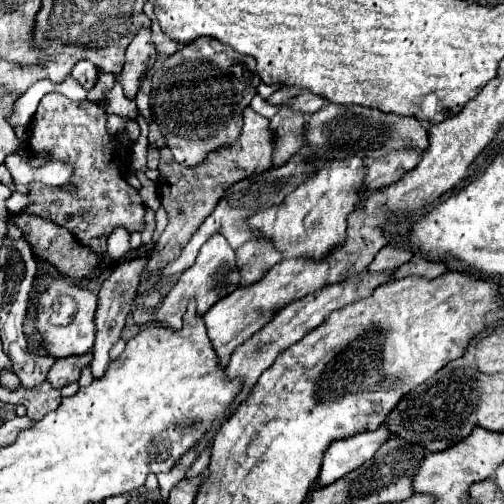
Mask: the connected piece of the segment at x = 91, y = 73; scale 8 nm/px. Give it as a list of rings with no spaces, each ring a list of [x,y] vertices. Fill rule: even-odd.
[[[79,62],[79,64],[75,64],[71,76],[85,88],[90,90],[93,87],[93,82],[95,82],[97,76],[99,76],[99,70],[93,68],[93,64],[89,64],[89,62]]]

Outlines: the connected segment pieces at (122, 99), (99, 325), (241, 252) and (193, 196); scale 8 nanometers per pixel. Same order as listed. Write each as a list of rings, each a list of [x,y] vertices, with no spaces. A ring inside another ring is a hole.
[[[115,86],[115,88],[107,94],[107,100],[109,100],[109,106],[111,106],[109,110],[111,110],[113,114],[127,116],[127,118],[135,118],[137,106],[135,106],[133,100],[129,100],[129,98],[123,94],[121,86]]]
[[[141,258],[135,260],[125,260],[121,262],[111,276],[103,282],[101,292],[99,292],[99,304],[97,304],[97,312],[95,312],[95,346],[93,346],[93,360],[91,360],[91,372],[93,378],[99,380],[103,378],[103,374],[107,372],[109,364],[111,364],[111,356],[109,350],[113,348],[113,344],[119,340],[121,330],[125,326],[125,318],[133,306],[133,300],[137,298],[137,286],[139,286],[139,276],[137,276],[137,268],[141,268]]]
[[[269,240],[245,242],[241,248],[237,248],[235,256],[235,270],[241,274],[239,286],[259,282],[265,272],[277,262],[277,252],[273,252],[273,244],[269,244]]]
[[[251,108],[243,110],[243,128],[239,140],[235,144],[209,152],[209,156],[193,168],[177,164],[167,146],[159,148],[161,162],[159,162],[157,182],[159,182],[161,206],[169,216],[169,224],[159,236],[151,256],[161,256],[161,260],[173,260],[173,256],[177,256],[177,252],[181,252],[181,248],[189,242],[189,236],[193,236],[193,232],[201,226],[201,222],[213,212],[219,198],[225,194],[229,186],[251,176],[253,172],[263,172],[265,168],[269,168],[271,150],[273,150],[273,140],[269,140],[269,120],[259,116]]]

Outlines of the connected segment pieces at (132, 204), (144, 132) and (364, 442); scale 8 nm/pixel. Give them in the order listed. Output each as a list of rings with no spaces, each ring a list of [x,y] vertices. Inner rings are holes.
[[[49,94],[41,100],[31,124],[29,124],[29,136],[27,136],[27,148],[33,154],[45,154],[47,162],[53,160],[61,160],[73,166],[73,176],[71,176],[71,186],[73,190],[65,190],[63,186],[47,186],[43,182],[29,182],[29,204],[25,206],[23,214],[35,214],[41,218],[51,220],[57,226],[67,228],[75,240],[81,246],[91,248],[91,252],[97,252],[97,256],[105,254],[105,246],[107,246],[107,236],[115,230],[115,228],[125,228],[127,232],[143,232],[145,230],[145,204],[139,196],[139,190],[135,190],[131,184],[127,184],[125,180],[125,170],[127,170],[127,162],[129,162],[129,148],[119,142],[115,136],[111,136],[107,132],[107,112],[103,106],[99,106],[97,102],[73,102],[63,94]]]
[[[137,114],[136,121],[140,127],[140,135],[130,151],[130,167],[134,171],[147,171],[147,151],[149,147],[148,124],[141,114]]]
[[[381,424],[373,432],[361,432],[353,438],[333,442],[323,454],[319,484],[323,486],[333,484],[347,472],[359,468],[365,460],[371,460],[371,456],[387,438],[389,438],[389,430],[385,428],[385,424]]]

